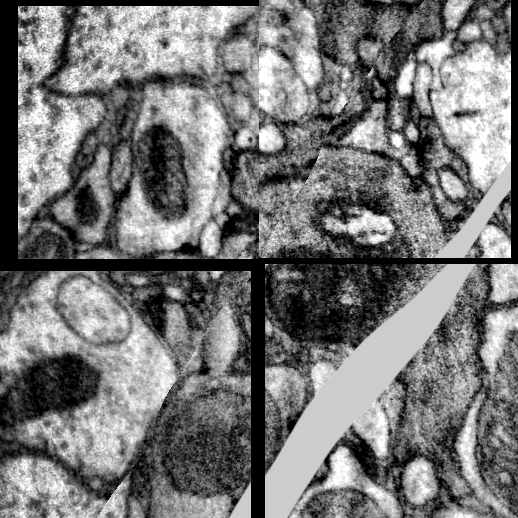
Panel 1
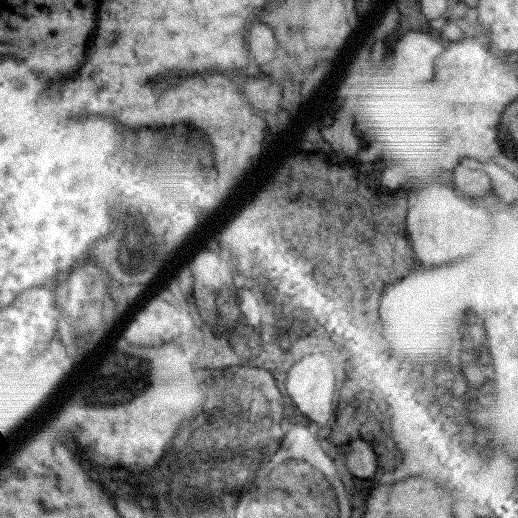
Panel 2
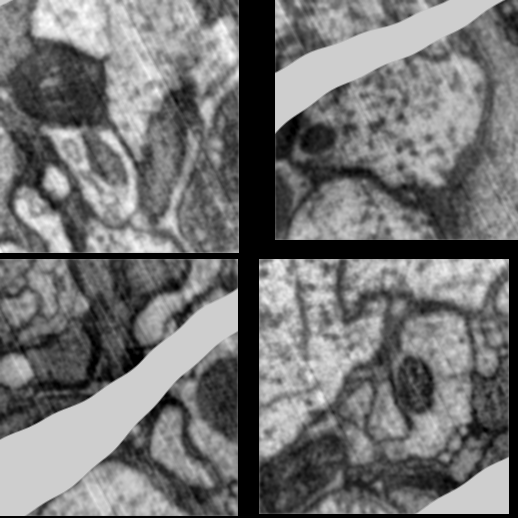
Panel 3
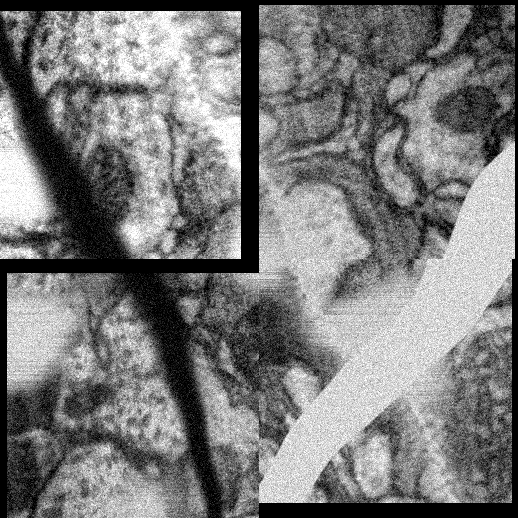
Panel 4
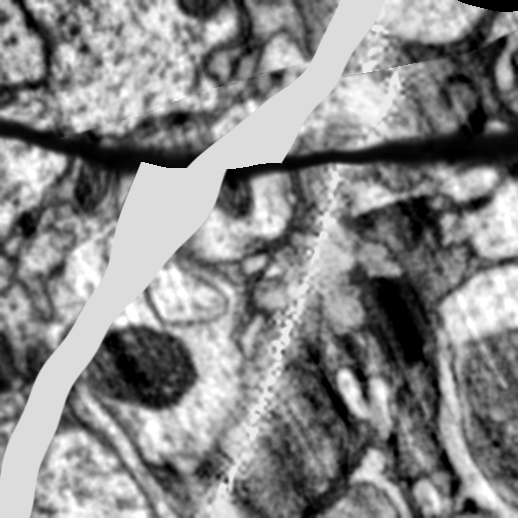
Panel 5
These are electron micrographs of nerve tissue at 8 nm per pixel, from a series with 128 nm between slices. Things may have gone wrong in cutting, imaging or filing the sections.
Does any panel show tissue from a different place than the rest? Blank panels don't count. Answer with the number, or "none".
none

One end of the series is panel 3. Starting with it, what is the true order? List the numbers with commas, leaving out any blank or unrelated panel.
3, 4, 1, 2, 5

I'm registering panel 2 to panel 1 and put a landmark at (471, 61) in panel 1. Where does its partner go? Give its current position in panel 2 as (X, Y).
(460, 55)

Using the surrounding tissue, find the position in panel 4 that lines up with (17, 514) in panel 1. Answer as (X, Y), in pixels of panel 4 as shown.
(80, 499)

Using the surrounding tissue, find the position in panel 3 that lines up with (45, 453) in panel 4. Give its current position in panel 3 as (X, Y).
(291, 184)

